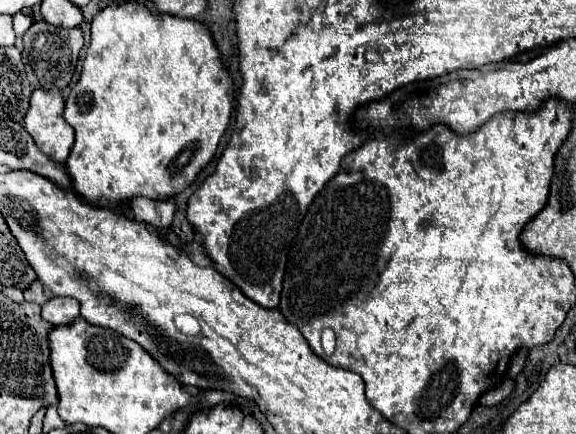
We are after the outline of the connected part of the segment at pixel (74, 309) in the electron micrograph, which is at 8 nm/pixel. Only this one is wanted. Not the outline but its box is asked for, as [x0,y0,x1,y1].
[42,297,80,325]

